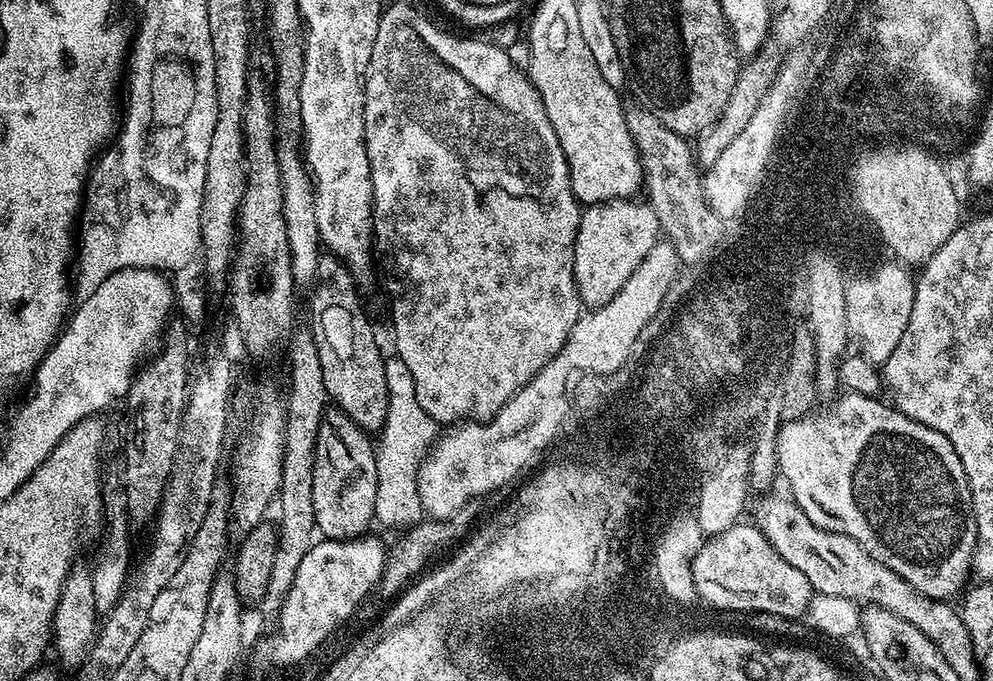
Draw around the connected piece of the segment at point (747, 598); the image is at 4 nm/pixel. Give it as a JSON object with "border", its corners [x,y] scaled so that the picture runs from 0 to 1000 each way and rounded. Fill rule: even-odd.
{"border":[[[744,767],[725,786],[714,789],[697,828],[704,880],[725,896],[767,899],[785,907],[811,903],[819,875],[815,850],[792,825],[758,768]]]}

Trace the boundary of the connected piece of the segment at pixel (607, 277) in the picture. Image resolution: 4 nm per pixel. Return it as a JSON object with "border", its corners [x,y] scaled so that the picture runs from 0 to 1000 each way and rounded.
{"border":[[[616,292],[609,300],[591,301],[584,313],[578,382],[580,424],[593,454],[614,443],[666,349],[663,320],[656,301],[642,295]]]}

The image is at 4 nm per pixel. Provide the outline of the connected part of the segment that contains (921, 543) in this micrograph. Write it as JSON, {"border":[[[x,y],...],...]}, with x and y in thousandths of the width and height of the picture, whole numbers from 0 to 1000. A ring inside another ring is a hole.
{"border":[[[851,574],[849,580],[843,580],[838,589],[843,587],[835,599],[828,601],[827,605],[818,602],[811,611],[802,617],[791,617],[785,624],[785,634],[782,639],[781,686],[788,702],[790,698],[790,705],[794,709],[795,717],[793,721],[796,724],[797,733],[801,734],[802,742],[808,749],[808,755],[812,755],[812,761],[816,761],[816,767],[820,767],[820,772],[824,772],[828,778],[853,784],[856,790],[860,790],[860,796],[864,796],[864,802],[868,802],[868,808],[872,808],[872,814],[876,814],[876,819],[880,819],[880,825],[888,825],[888,831],[892,831],[896,837],[904,837],[904,843],[908,843],[909,852],[912,850],[910,840],[916,840],[918,834],[937,837],[937,834],[947,834],[951,825],[955,825],[957,816],[969,819],[967,796],[977,799],[977,811],[981,811],[983,806],[983,762],[979,753],[979,721],[975,712],[973,690],[969,690],[969,673],[965,673],[965,661],[961,661],[961,655],[957,655],[956,643],[951,642],[945,631],[938,630],[937,626],[930,624],[928,620],[903,604],[897,592],[889,593],[886,584],[855,574]]]}

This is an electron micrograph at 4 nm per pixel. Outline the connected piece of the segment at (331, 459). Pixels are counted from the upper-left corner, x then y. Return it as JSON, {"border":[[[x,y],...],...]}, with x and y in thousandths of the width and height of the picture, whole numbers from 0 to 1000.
{"border":[[[339,596],[327,604],[318,643],[315,743],[321,786],[327,793],[361,791],[379,764],[381,684],[377,646]]]}

